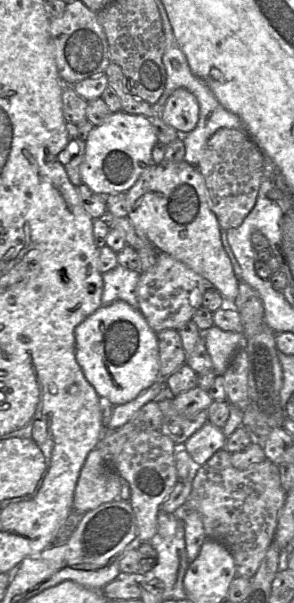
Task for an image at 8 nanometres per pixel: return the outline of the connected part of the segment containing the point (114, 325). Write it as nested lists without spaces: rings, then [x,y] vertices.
[[[118,300],[110,305],[101,305],[76,326],[74,334],[76,360],[85,378],[104,403],[111,403],[114,406],[127,403],[159,379],[157,333],[149,326],[142,313],[128,303]]]

